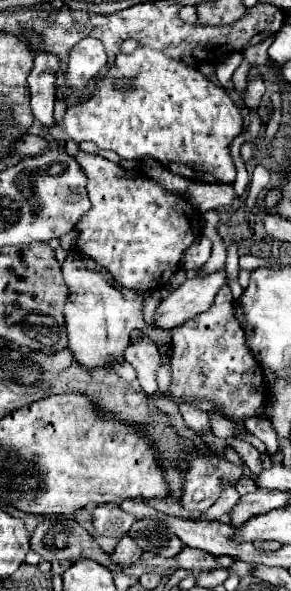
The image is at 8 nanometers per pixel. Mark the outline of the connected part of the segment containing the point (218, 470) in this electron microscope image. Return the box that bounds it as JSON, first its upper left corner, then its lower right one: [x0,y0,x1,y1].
[180,449,242,513]

